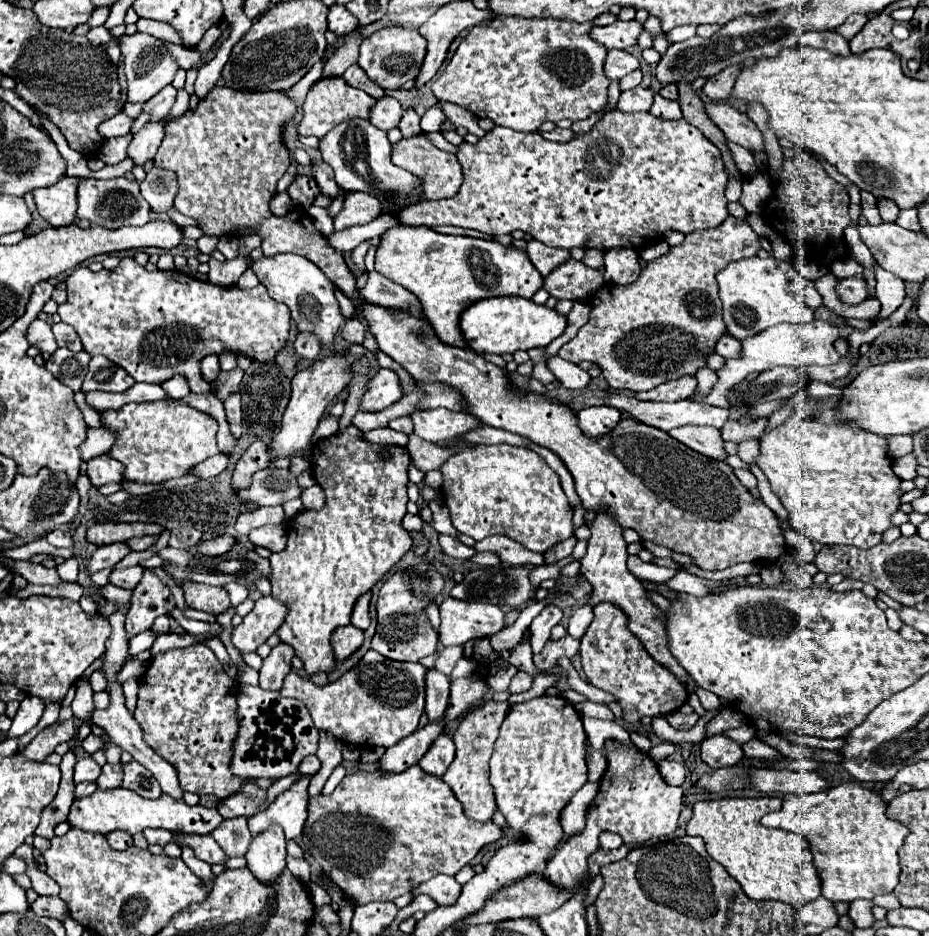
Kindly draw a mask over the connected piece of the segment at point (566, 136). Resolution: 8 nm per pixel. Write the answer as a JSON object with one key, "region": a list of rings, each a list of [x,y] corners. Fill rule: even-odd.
{"region":[[[555,128],[551,132],[539,132],[539,134],[551,142],[569,142],[573,138],[573,130],[561,130],[561,128]]]}

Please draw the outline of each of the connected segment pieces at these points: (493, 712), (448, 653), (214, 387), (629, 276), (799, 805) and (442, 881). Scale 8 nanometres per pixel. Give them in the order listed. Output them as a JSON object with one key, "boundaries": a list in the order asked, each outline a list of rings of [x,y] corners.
{"boundaries":[[[[487,700],[481,706],[473,708],[469,714],[463,716],[457,732],[455,732],[455,746],[457,754],[455,760],[451,762],[449,770],[445,772],[443,780],[449,784],[457,800],[463,804],[463,810],[469,818],[487,822],[493,816],[495,810],[495,794],[493,788],[489,786],[489,758],[493,754],[493,742],[497,740],[499,726],[505,720],[509,710],[509,702],[495,702]]],[[[439,646],[439,658],[435,660],[435,664],[433,664],[433,668],[437,670],[437,672],[441,672],[441,674],[445,674],[445,676],[449,676],[451,674],[451,670],[455,668],[455,664],[457,664],[457,660],[463,656],[463,648],[461,646],[449,646],[449,648],[445,648],[445,646]]],[[[235,368],[235,370],[231,370],[231,372],[219,372],[217,380],[211,382],[211,392],[213,392],[221,402],[225,402],[227,396],[239,392],[241,378],[243,378],[241,368]]],[[[613,248],[605,252],[603,278],[609,284],[631,284],[641,274],[639,256],[629,248]]],[[[849,782],[809,796],[789,794],[783,798],[783,808],[763,816],[761,824],[795,832],[809,842],[823,884],[821,890],[827,900],[871,900],[877,894],[893,892],[897,886],[901,872],[897,850],[907,834],[905,826],[885,816],[885,808],[887,804],[877,792]]],[[[439,874],[437,878],[431,878],[429,882],[417,886],[413,890],[413,899],[419,894],[431,896],[439,906],[451,906],[457,902],[457,898],[461,894],[461,886],[451,876]]]]}

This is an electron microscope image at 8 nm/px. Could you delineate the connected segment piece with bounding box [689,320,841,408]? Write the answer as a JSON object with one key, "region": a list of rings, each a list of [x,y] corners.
{"region":[[[813,320],[809,324],[777,324],[771,326],[769,330],[763,330],[761,334],[747,338],[743,342],[743,356],[741,358],[733,358],[727,360],[727,364],[717,372],[719,382],[713,386],[711,394],[707,394],[705,398],[699,396],[689,396],[689,400],[697,400],[697,402],[705,402],[711,406],[721,406],[721,408],[729,408],[727,404],[727,394],[729,390],[739,384],[741,380],[747,378],[747,374],[755,372],[759,374],[761,370],[769,370],[775,366],[801,366],[801,364],[837,364],[841,360],[841,354],[835,350],[835,342],[841,338],[841,328],[833,322],[827,320]]]}

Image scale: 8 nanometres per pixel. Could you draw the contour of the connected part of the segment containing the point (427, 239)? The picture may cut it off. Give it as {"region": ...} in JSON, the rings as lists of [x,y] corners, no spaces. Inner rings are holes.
{"region":[[[397,224],[387,230],[377,246],[375,270],[415,294],[437,338],[457,348],[467,348],[459,318],[471,304],[491,296],[531,298],[543,288],[543,276],[523,250],[483,238],[437,234],[427,226],[411,228]]]}

